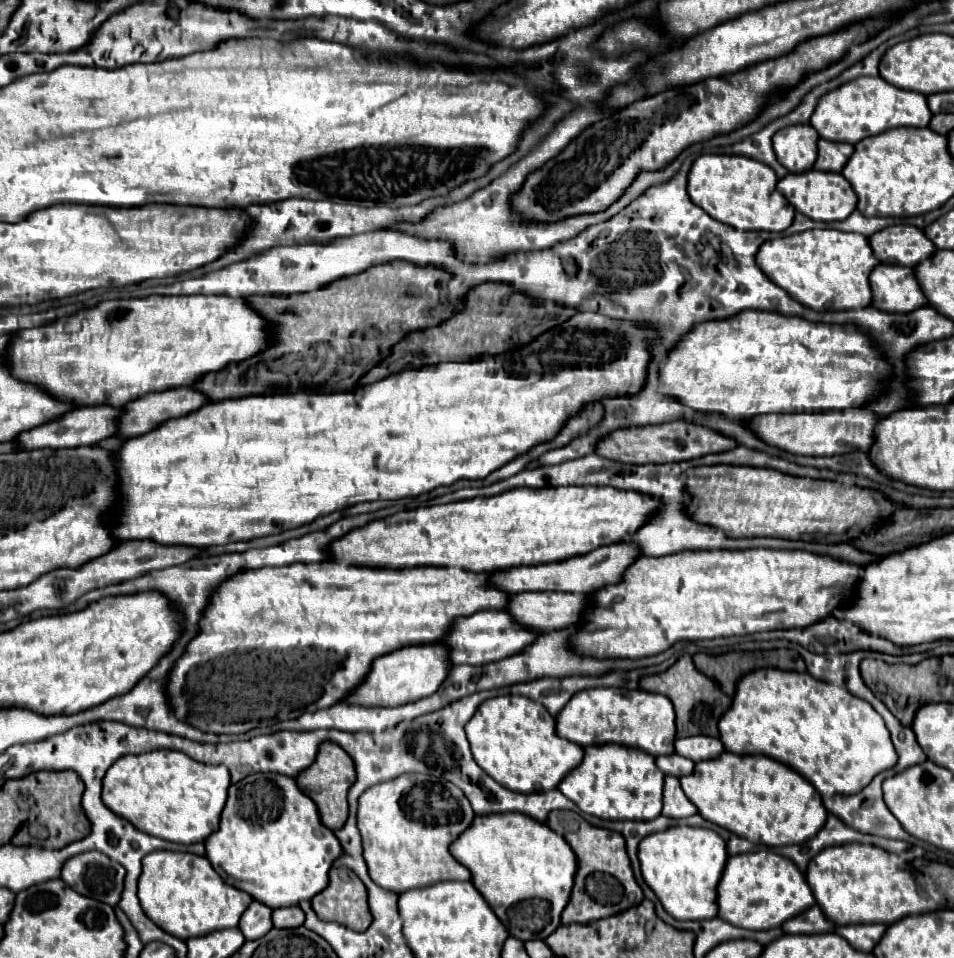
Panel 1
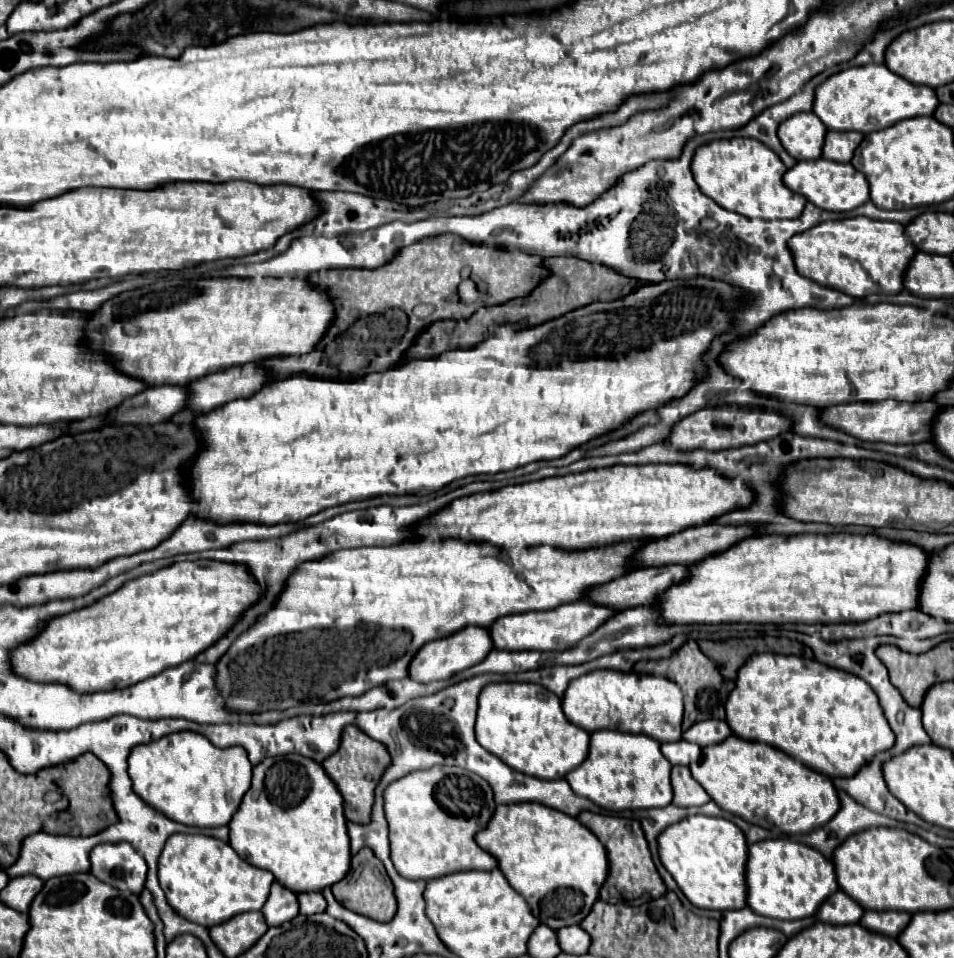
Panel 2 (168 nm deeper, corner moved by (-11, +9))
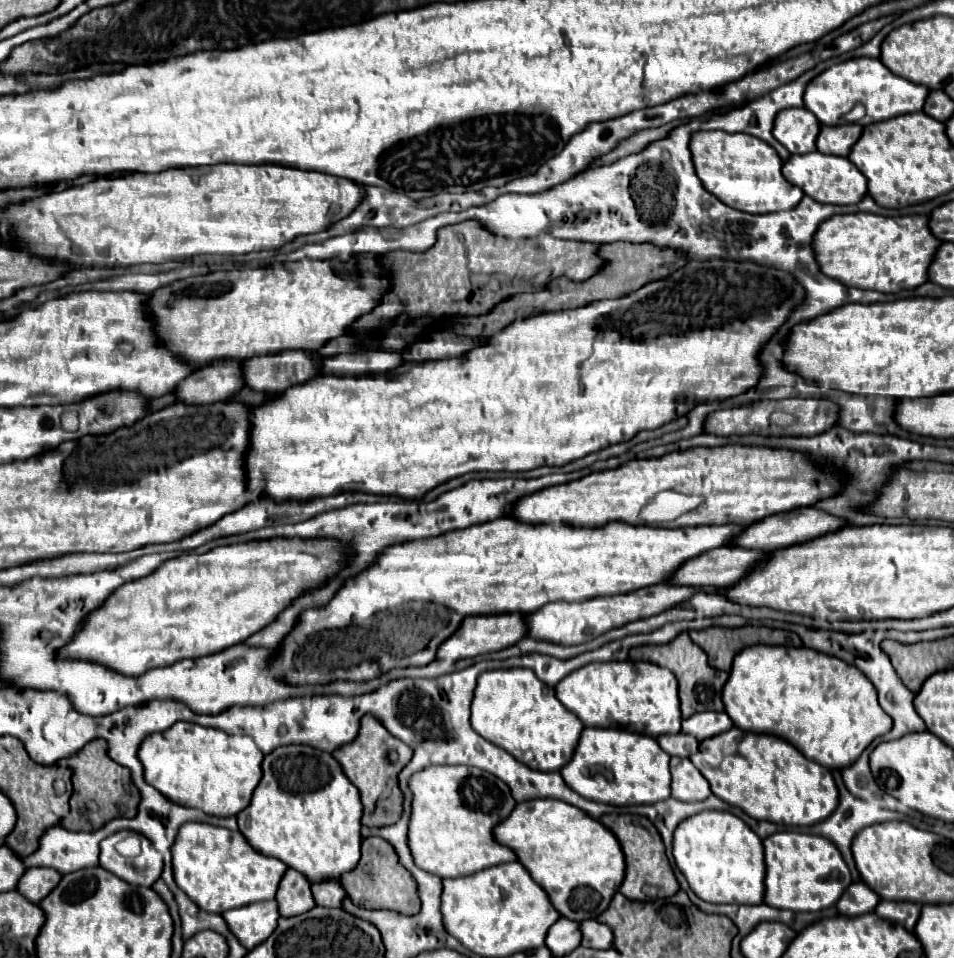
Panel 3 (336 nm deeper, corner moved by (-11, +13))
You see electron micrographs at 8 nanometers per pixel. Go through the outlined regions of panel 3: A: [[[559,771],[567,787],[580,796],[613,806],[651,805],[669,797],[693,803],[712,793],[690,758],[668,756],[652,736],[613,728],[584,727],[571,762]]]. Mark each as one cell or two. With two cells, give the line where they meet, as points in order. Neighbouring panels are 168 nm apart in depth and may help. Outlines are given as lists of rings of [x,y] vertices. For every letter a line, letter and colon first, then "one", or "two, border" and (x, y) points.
A: two, border (670, 757), (669, 785), (671, 796)

